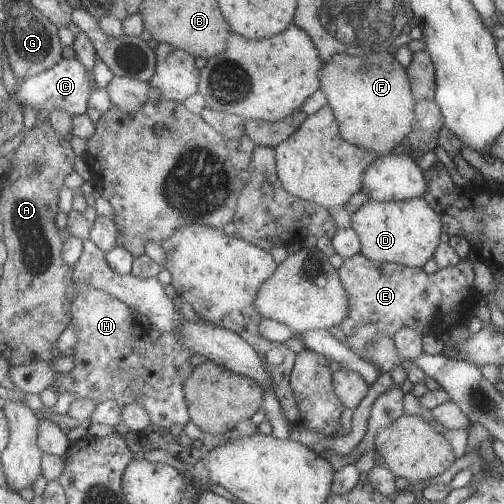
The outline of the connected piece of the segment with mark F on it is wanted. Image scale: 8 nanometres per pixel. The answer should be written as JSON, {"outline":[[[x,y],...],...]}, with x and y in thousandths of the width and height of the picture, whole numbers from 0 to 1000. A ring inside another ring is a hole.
{"outline":[[[736,103],[718,111],[665,107],[655,123],[643,127],[639,179],[649,187],[653,208],[665,222],[681,276],[694,286],[764,310],[776,308],[784,290],[792,290],[817,266],[831,246],[825,214],[829,200],[823,196],[808,137],[776,103]]]}

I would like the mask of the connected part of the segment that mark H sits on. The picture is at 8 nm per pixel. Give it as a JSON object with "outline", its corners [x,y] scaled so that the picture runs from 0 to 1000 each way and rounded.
{"outline":[[[153,569],[153,589],[141,615],[141,649],[153,659],[155,679],[145,698],[145,732],[113,744],[105,774],[117,782],[139,778],[157,796],[204,798],[212,794],[250,804],[280,802],[296,817],[302,839],[331,853],[343,843],[367,845],[381,837],[369,790],[369,758],[387,738],[377,710],[387,702],[379,687],[345,659],[323,659],[312,675],[296,671],[296,659],[272,633],[272,619],[252,599],[228,591],[200,571]]]}

